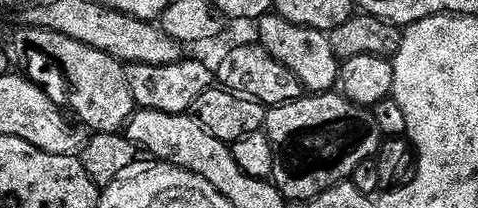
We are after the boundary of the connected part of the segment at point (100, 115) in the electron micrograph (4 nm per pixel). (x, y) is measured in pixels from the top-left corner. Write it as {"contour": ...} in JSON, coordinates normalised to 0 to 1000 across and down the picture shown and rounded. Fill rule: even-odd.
{"contour":[[[44,139],[42,202],[67,240],[86,240],[100,279],[111,279],[134,332],[151,457],[142,490],[151,529],[186,606],[186,630],[203,644],[247,644],[266,611],[289,514],[272,442],[268,346],[262,303],[247,293],[205,231],[188,231],[146,173],[130,173],[103,144]]]}

